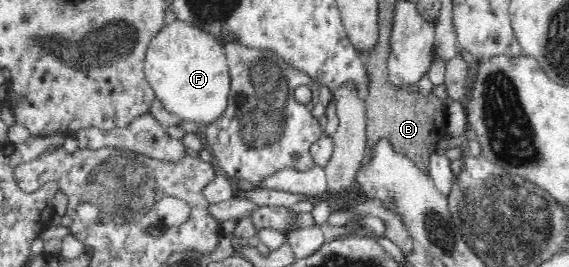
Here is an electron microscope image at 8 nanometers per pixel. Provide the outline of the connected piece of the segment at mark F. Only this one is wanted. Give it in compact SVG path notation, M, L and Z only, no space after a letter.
M170 17L167 24L150 40L146 48L143 73L163 107L174 112L183 120L192 121L204 127L226 108L230 77L222 44L218 35L202 30L190 21Z

